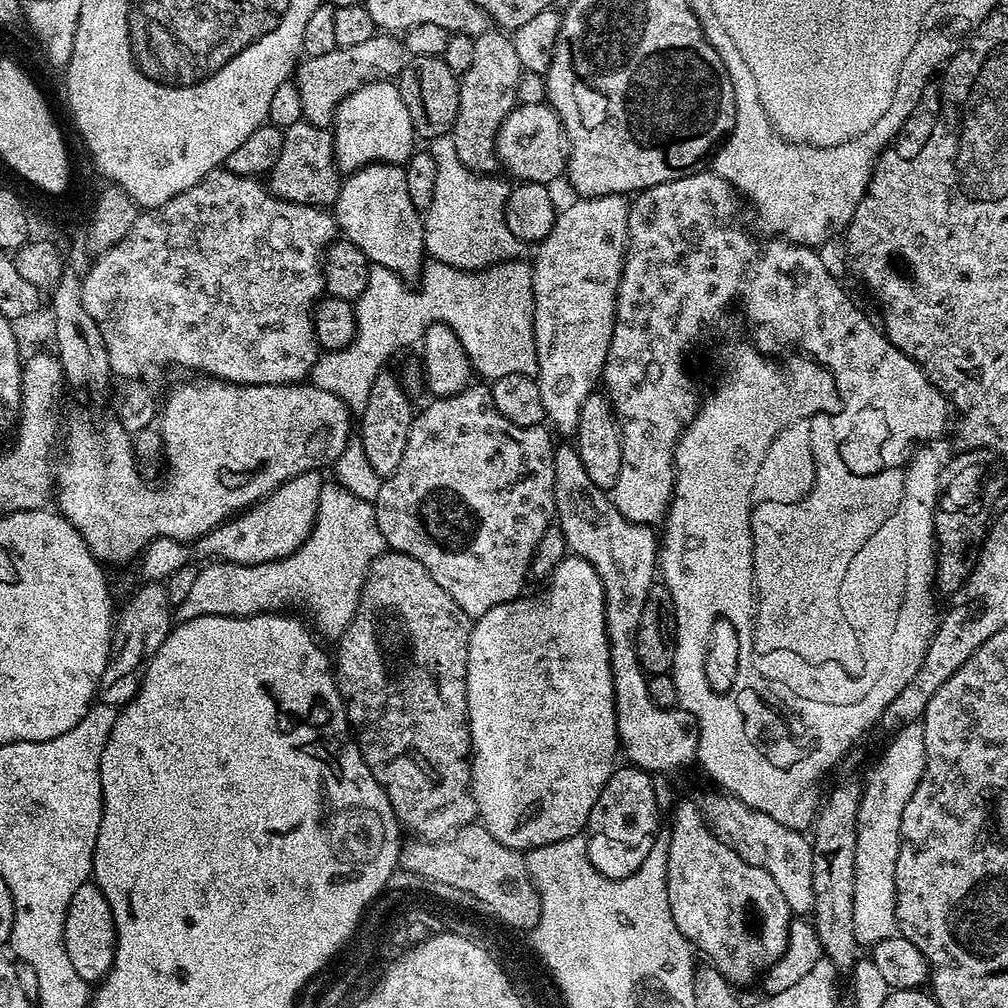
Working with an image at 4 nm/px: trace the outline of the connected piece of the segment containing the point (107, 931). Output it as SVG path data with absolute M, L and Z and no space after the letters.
M89 882L78 886L78 890L74 890L74 898L70 898L70 906L66 910L64 941L66 954L79 976L90 986L103 980L114 962L116 927L114 914L110 910L110 902L106 902L102 890L96 883Z

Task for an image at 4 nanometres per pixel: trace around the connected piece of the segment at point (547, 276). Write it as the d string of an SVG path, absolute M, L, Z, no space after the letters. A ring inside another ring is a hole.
M586 196L573 199L573 204L569 208L559 209L554 226L550 230L547 238L539 241L536 252L536 260L531 261L532 265L532 334L534 336L534 346L536 348L536 371L534 379L538 390L541 392L541 402L544 407L544 414L547 423L553 429L564 435L564 438L571 437L576 431L578 414L582 402L586 400L601 379L606 354L610 350L610 338L614 330L616 321L616 291L620 285L620 269L624 267L624 254L628 242L628 205L629 201L624 196Z

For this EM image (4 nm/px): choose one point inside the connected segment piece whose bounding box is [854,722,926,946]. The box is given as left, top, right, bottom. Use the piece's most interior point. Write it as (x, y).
(883, 797)

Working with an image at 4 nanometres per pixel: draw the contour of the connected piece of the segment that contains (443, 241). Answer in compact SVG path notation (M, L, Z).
M451 135L431 141L430 151L436 167L436 185L432 204L422 216L423 251L432 260L451 268L461 268L463 272L478 272L501 260L519 257L521 241L510 234L510 226L506 226L504 217L509 185L495 180L495 175L471 172L458 158Z

